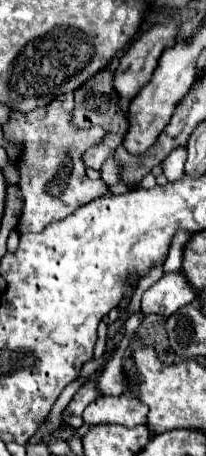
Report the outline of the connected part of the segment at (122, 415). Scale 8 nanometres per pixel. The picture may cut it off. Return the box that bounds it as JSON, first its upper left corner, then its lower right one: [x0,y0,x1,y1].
[83,394,147,428]

